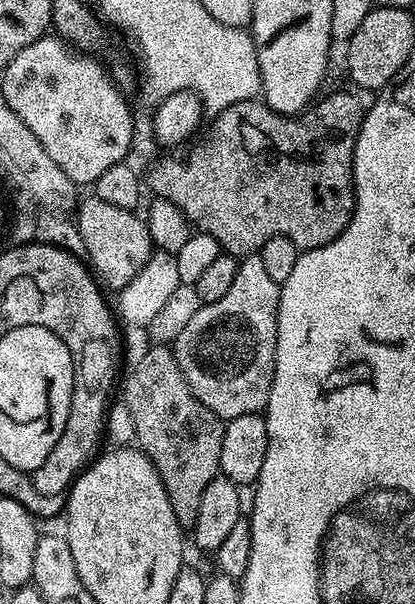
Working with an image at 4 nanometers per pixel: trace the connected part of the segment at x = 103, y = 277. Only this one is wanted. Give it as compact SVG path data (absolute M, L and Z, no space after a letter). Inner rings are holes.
M93 196L87 198L86 203L83 201L77 207L76 223L87 248L89 269L106 290L121 292L151 258L150 233L145 221L139 215L137 218L134 210L116 208L116 204L104 204L104 200Z

